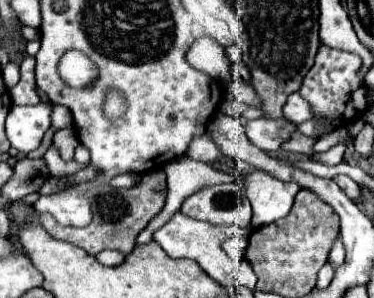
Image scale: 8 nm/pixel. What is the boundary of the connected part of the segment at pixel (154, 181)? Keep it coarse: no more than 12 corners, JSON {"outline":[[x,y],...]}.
{"outline":[[148,171],[130,189],[90,191],[92,221],[60,225],[42,213],[56,239],[96,255],[128,255],[136,235],[164,207],[166,175]]}

